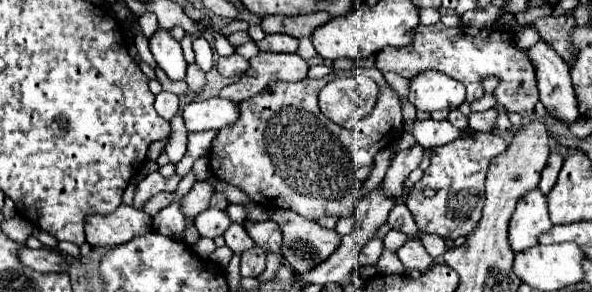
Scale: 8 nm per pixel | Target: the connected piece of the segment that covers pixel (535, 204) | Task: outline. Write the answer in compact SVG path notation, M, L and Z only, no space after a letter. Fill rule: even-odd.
M536 188L522 196L510 220L510 246L514 252L538 246L538 238L552 228L548 218L546 196Z

